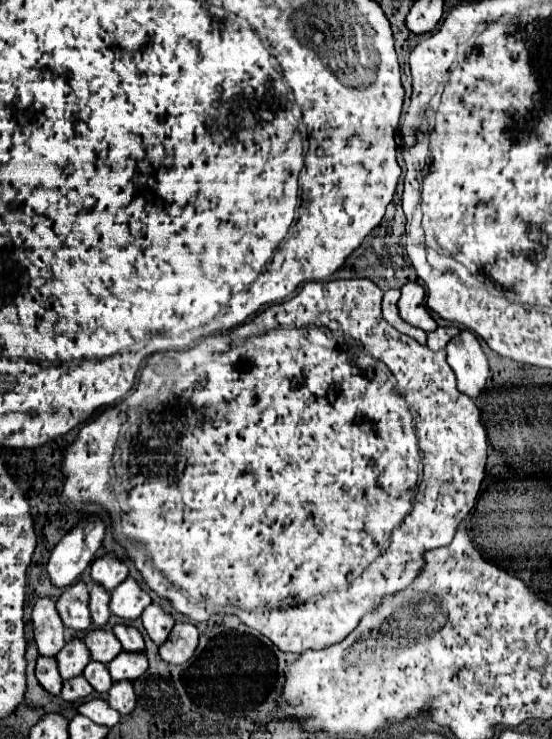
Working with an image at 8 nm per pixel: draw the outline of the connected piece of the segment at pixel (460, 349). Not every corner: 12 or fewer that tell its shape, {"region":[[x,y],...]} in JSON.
{"region":[[463,329],[447,343],[459,391],[477,397],[489,365],[475,335]]}

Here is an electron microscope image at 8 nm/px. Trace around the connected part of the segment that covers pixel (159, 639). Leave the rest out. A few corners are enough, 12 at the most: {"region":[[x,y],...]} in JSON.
{"region":[[151,603],[141,619],[155,645],[173,629],[173,615]]}

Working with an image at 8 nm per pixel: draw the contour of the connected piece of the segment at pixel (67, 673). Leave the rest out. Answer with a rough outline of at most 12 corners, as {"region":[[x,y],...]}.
{"region":[[75,637],[55,655],[61,677],[73,679],[91,661]]}

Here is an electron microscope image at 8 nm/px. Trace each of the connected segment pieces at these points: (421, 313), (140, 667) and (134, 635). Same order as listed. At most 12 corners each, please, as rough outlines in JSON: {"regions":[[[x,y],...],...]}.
{"regions":[[[419,283],[401,287],[399,313],[423,331],[437,329]],[[119,653],[109,663],[113,681],[137,679],[147,669],[147,655]],[[117,623],[115,637],[123,651],[143,651],[143,637],[135,627]]]}

